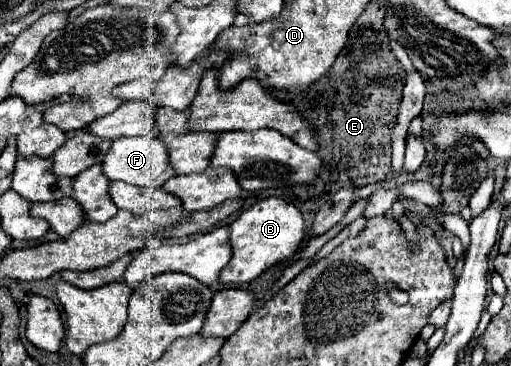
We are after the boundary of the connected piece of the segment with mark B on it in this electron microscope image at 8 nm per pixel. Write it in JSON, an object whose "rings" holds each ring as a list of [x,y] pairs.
{"rings":[[[265,198],[245,210],[231,226],[231,244],[233,256],[221,272],[221,282],[225,284],[243,284],[255,280],[267,268],[291,258],[305,240],[305,220],[301,210],[281,198]]]}

